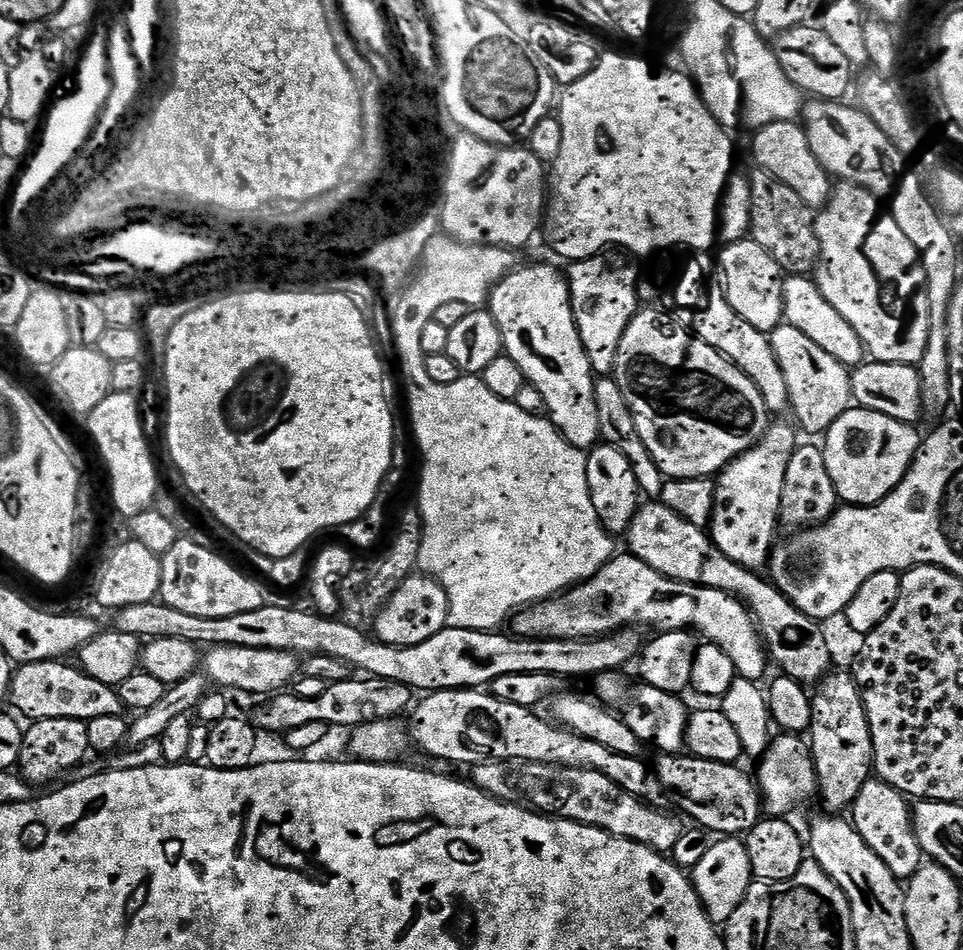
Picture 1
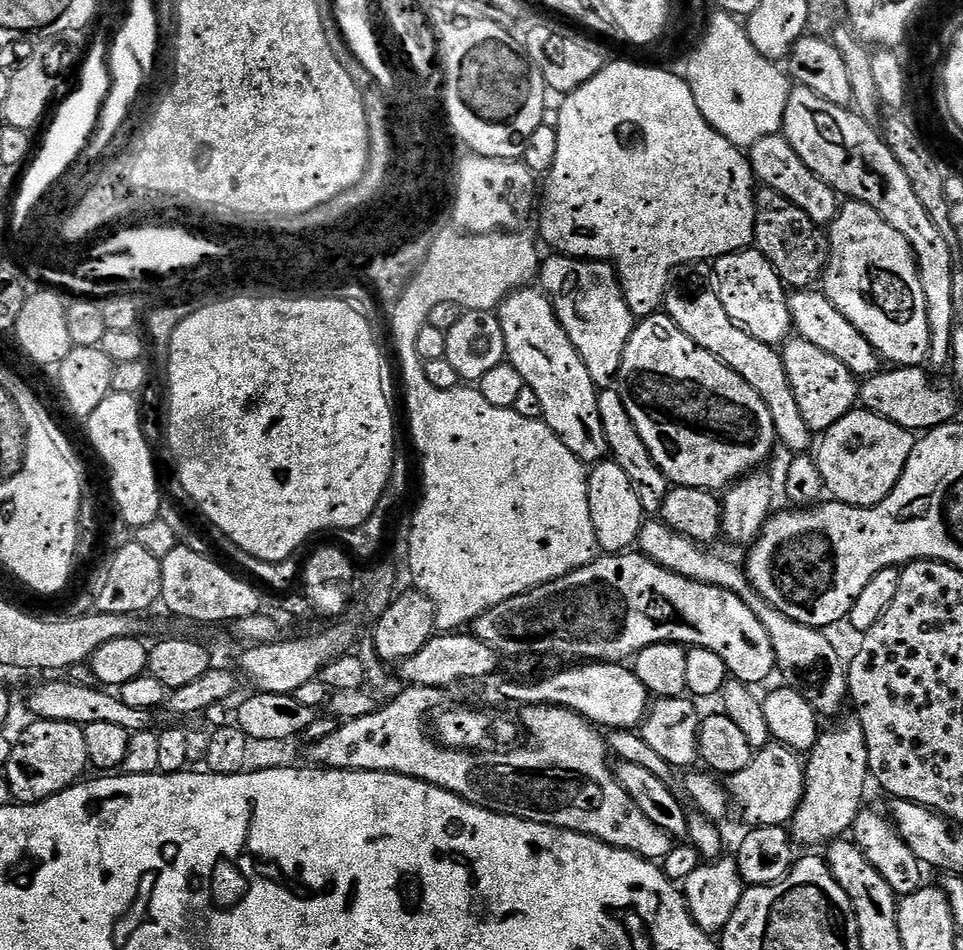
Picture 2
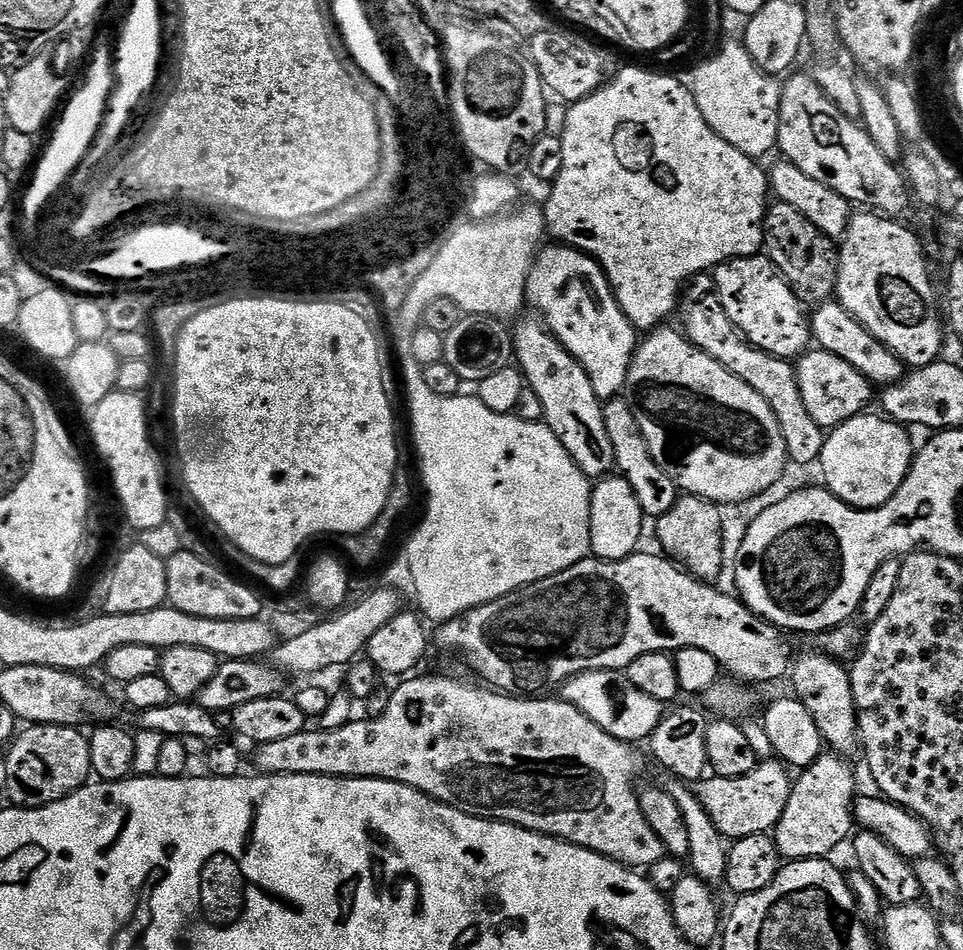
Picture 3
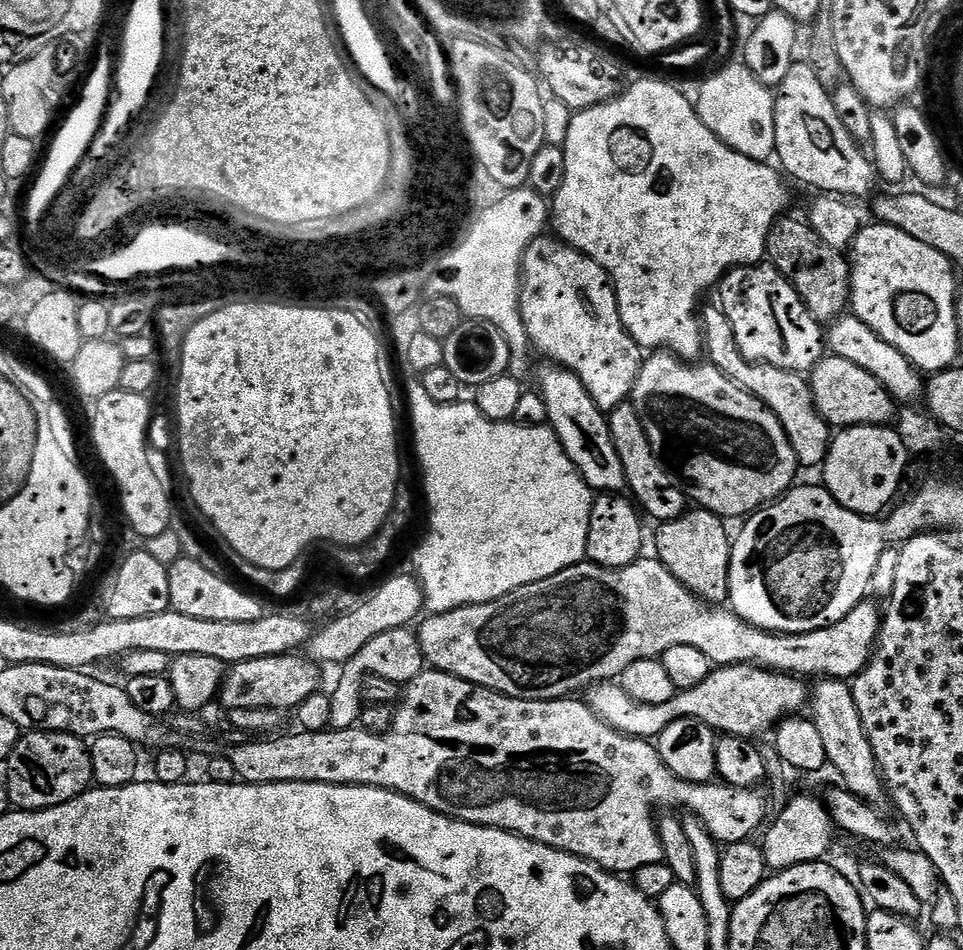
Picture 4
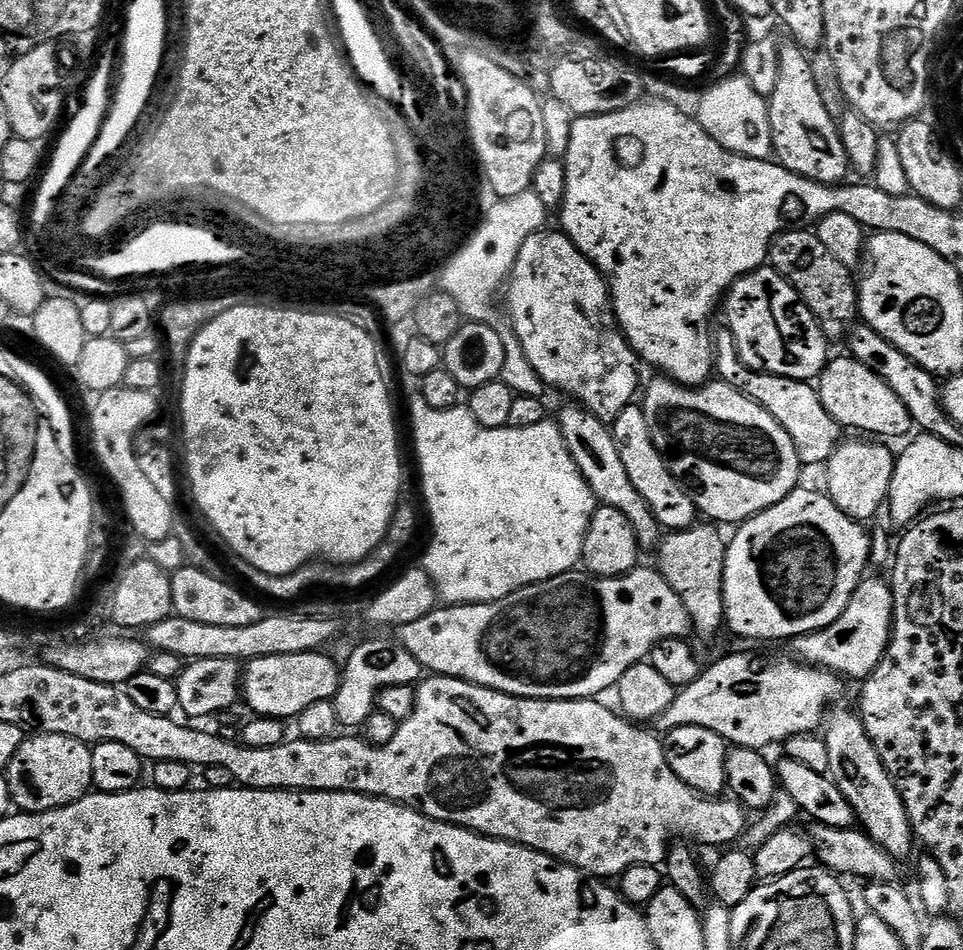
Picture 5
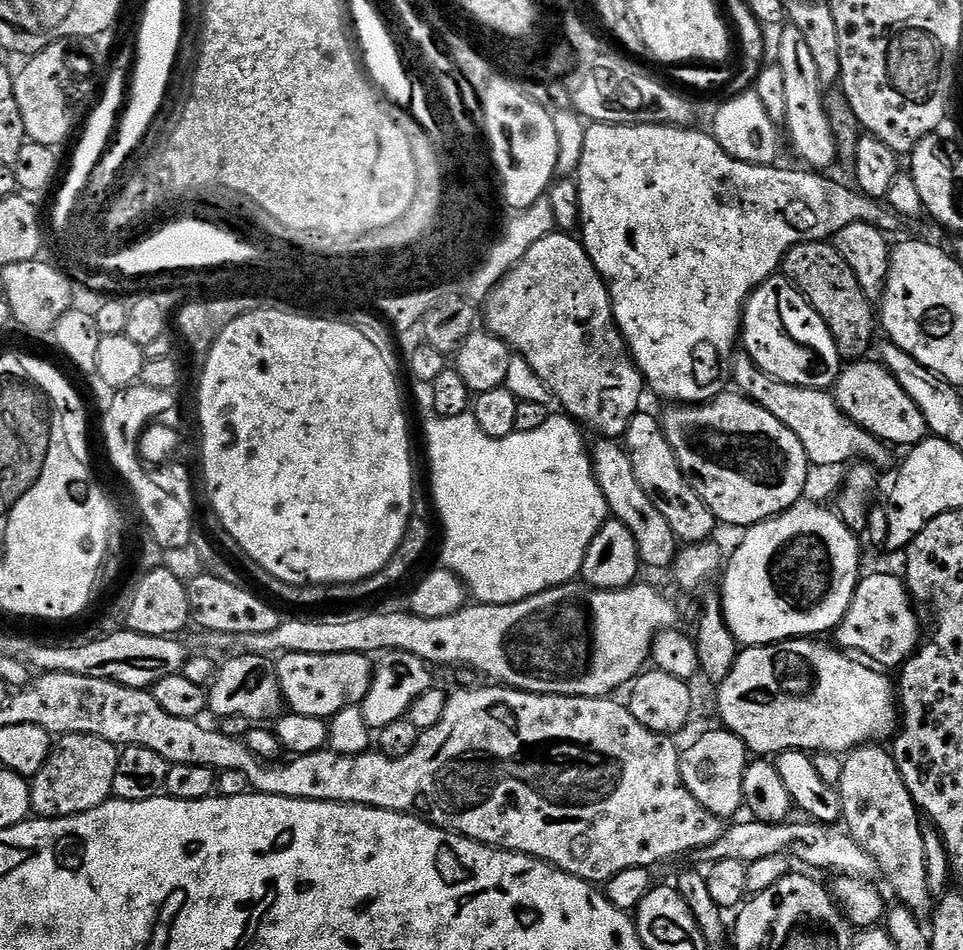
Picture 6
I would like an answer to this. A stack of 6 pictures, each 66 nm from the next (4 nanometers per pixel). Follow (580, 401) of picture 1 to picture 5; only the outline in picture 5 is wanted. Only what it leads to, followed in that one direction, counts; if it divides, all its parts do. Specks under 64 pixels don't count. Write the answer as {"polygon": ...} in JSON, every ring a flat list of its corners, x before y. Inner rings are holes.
{"polygon":[[575,402,569,403,569,405,569,408,561,410,558,423,562,438,574,458,578,470,586,478,590,490,595,494,597,501,599,501,601,505,622,510,622,514,626,514,626,519,629,520,630,526,634,526,634,534,638,538,641,549,655,549,662,539,661,526,654,518,650,506,646,506,646,498,642,498,642,494,638,494,638,490,634,490,634,482,630,482,630,474,626,474,626,465,622,463,622,454,618,454,618,446,612,437,611,427,601,422,596,415,588,411,587,408,581,408,580,405]]}

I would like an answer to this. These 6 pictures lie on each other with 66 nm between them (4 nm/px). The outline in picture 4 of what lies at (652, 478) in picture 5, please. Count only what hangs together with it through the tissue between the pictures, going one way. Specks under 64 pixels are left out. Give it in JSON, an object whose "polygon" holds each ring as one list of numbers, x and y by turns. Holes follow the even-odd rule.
{"polygon":[[630,402,619,404,608,416,608,425,612,441,618,450,618,458,622,460,622,466,626,470,627,491,634,497,635,503,645,513,648,511,656,522,673,520,680,516,686,510,684,491,680,489,680,483,672,477,672,473,665,468,664,463,654,454,634,406]]}

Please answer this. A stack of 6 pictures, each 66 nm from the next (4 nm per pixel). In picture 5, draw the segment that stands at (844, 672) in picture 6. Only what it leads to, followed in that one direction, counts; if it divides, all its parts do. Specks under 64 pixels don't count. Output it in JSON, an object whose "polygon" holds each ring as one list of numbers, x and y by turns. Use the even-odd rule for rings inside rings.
{"polygon":[[736,652,709,668,707,665,693,684,685,684,677,691,672,705,658,717,658,724,664,730,687,724,702,726,706,730,717,732,729,745,757,750,768,750,771,744,780,744,799,732,812,732,815,728,817,731,830,705,839,701,836,699,840,696,841,677,826,668,806,664,788,656,751,656,748,652]]}

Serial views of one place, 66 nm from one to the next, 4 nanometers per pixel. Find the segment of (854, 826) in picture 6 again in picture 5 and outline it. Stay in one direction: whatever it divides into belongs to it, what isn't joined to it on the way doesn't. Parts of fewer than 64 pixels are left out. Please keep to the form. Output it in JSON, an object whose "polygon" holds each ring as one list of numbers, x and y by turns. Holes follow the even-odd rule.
{"polygon":[[829,707,822,724,824,732,824,752,828,755,827,775,832,783,842,790,846,802,850,802,855,823,881,847,895,858,902,858,914,845,910,818,902,802,902,794,892,781,892,775,886,770,874,742,864,729,863,719,848,708]]}

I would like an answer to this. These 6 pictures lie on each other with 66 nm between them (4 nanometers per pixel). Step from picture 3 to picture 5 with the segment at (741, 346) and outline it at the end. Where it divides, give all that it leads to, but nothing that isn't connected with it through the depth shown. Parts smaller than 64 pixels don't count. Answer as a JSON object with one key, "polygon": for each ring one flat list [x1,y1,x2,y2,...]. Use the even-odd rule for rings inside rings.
{"polygon":[[720,326,720,329,715,329,714,332,714,372,724,383,734,386,742,394,746,394,754,402,758,402,758,406,762,406,762,410,766,410,770,414,770,418,774,418,774,422,778,422,778,426,782,426,782,430,786,430,786,434,790,434,790,442,794,442,794,450,798,450,801,465,823,465,832,456,836,445,841,443,840,423,834,418,830,418,826,406,822,406,819,391,807,380,795,380,769,372,757,372,756,369,745,366,736,349,734,334,727,326]]}

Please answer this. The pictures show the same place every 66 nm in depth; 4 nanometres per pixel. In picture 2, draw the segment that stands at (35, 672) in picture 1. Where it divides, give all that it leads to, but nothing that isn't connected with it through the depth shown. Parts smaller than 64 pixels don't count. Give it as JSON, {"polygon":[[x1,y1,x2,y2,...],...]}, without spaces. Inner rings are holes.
{"polygon":[[48,678,40,683,30,694,28,702,31,715,37,719,70,721,78,725,86,725,90,722,109,722,116,726,122,726,126,731,139,734,148,731,154,724,155,713,153,711,136,710,126,706,117,695,102,688,84,686,60,678]]}

